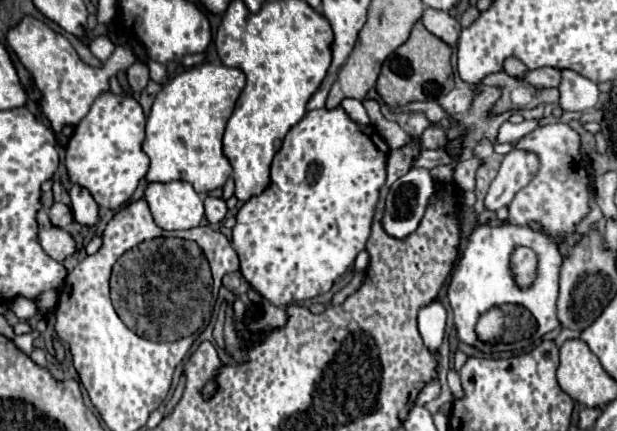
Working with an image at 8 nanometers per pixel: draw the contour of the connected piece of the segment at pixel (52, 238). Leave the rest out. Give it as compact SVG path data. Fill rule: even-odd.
M44 209L38 211L36 215L38 219L38 227L40 227L40 233L38 233L38 239L40 239L40 245L42 249L54 259L54 261L64 261L68 255L72 255L76 251L76 245L74 245L74 239L70 237L70 233L62 231L62 229L56 229L50 221L48 221L48 215Z

